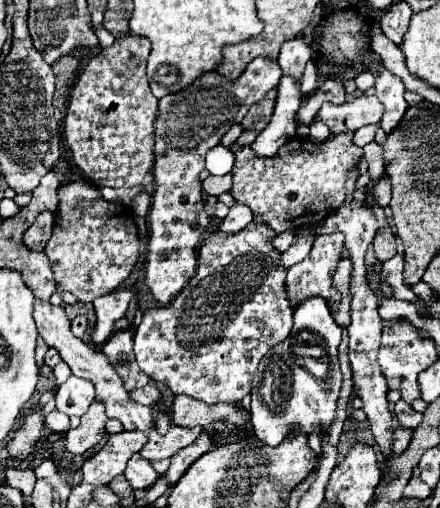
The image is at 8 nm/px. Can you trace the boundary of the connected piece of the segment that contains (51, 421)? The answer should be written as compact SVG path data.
M54 409L52 413L48 413L48 415L46 415L44 423L46 423L46 427L48 427L50 431L54 431L54 433L68 431L68 415L64 415L64 413L56 411L56 409Z

